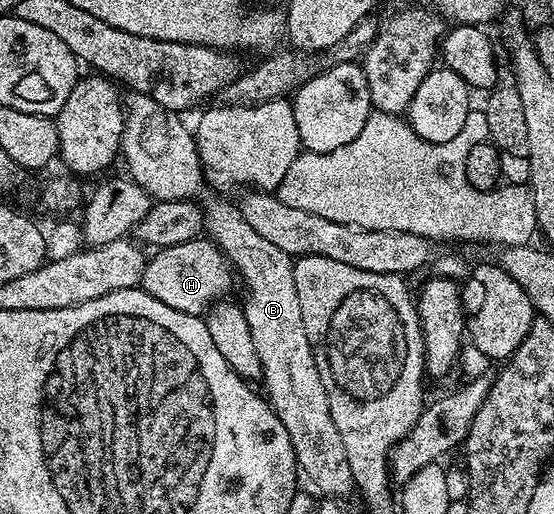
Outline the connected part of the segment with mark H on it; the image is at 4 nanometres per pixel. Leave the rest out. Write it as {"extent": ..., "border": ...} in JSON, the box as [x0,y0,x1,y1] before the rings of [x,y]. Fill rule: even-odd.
{"extent":[143,241,233,316],"border":[[[192,241],[158,250],[154,259],[146,264],[143,277],[151,294],[171,309],[198,316],[204,314],[213,303],[226,300],[230,296],[227,294],[231,291],[231,279],[233,283],[233,268],[217,244],[212,241],[205,243],[202,247],[202,242]]]}

